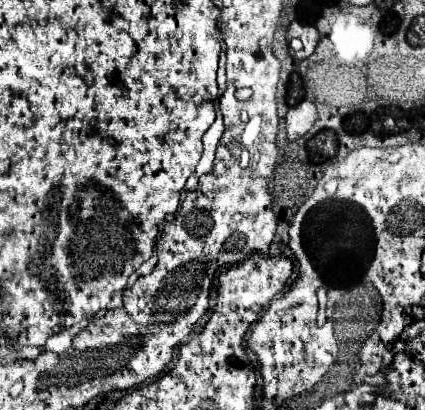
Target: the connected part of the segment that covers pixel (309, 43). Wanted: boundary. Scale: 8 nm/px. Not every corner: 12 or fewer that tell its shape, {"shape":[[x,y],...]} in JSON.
{"shape":[[292,22],[286,38],[300,38],[304,48],[290,52],[294,60],[304,60],[320,40],[312,24]]}

